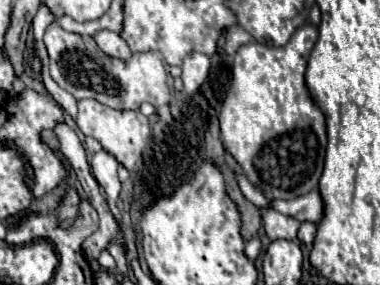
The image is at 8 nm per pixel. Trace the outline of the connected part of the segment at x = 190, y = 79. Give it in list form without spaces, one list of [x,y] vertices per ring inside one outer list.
[[[191,53],[185,57],[181,69],[183,69],[183,87],[185,87],[185,93],[193,95],[207,79],[209,75],[209,67],[211,67],[211,59],[203,53]]]

